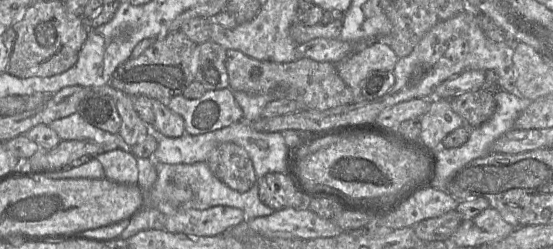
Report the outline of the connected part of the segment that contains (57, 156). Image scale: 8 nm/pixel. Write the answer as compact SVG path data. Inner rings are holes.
M91 140L60 141L46 152L46 167L69 166L84 156L96 156L104 152L104 147Z

